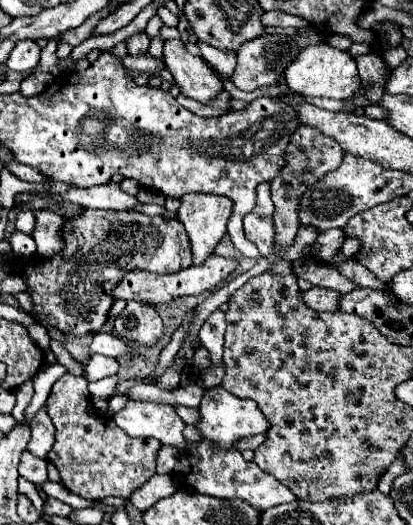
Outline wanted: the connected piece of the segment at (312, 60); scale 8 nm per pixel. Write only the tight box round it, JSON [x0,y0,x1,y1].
[284,44,358,98]

